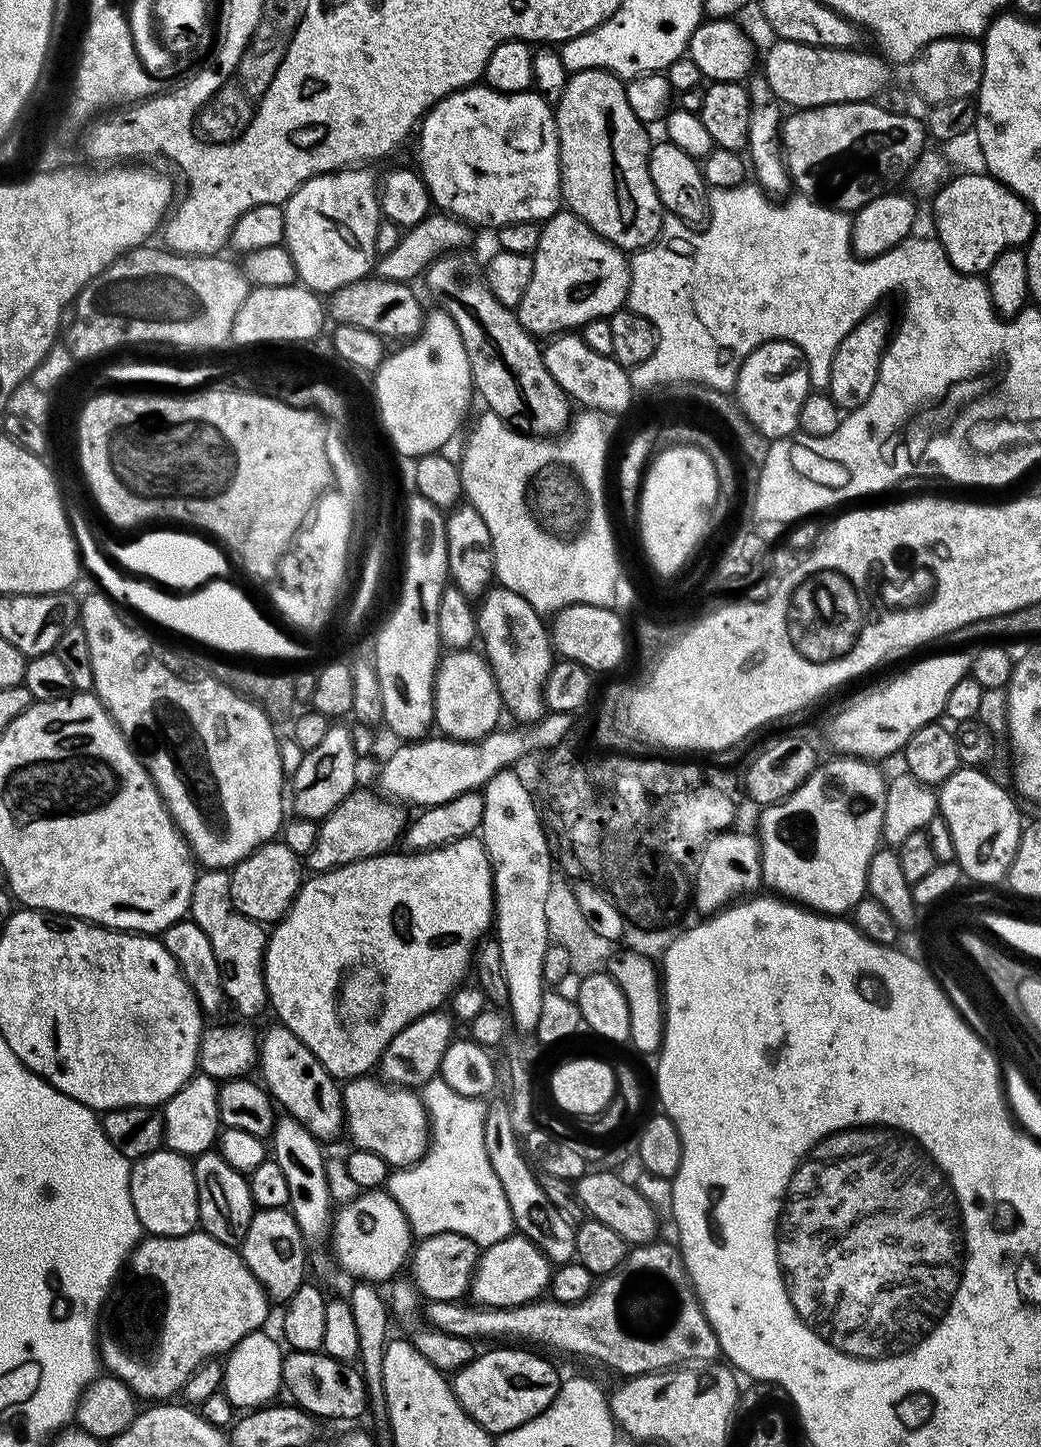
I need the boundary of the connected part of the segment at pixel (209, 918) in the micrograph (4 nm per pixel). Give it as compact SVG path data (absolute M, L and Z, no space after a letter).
M218 868L201 871L194 882L190 919L210 938L214 958L218 958L220 981L229 1005L236 1007L240 1016L256 1016L268 1004L268 991L264 981L264 951L269 933L265 925L246 918L230 898L230 875Z

